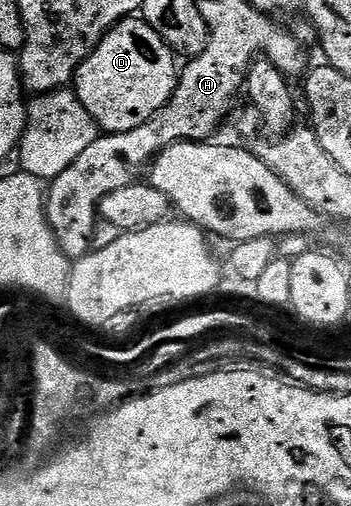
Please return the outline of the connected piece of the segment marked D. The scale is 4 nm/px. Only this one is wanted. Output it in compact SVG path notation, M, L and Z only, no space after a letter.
M140 17L119 21L98 41L77 71L76 95L105 133L123 133L149 122L177 88L179 59Z

